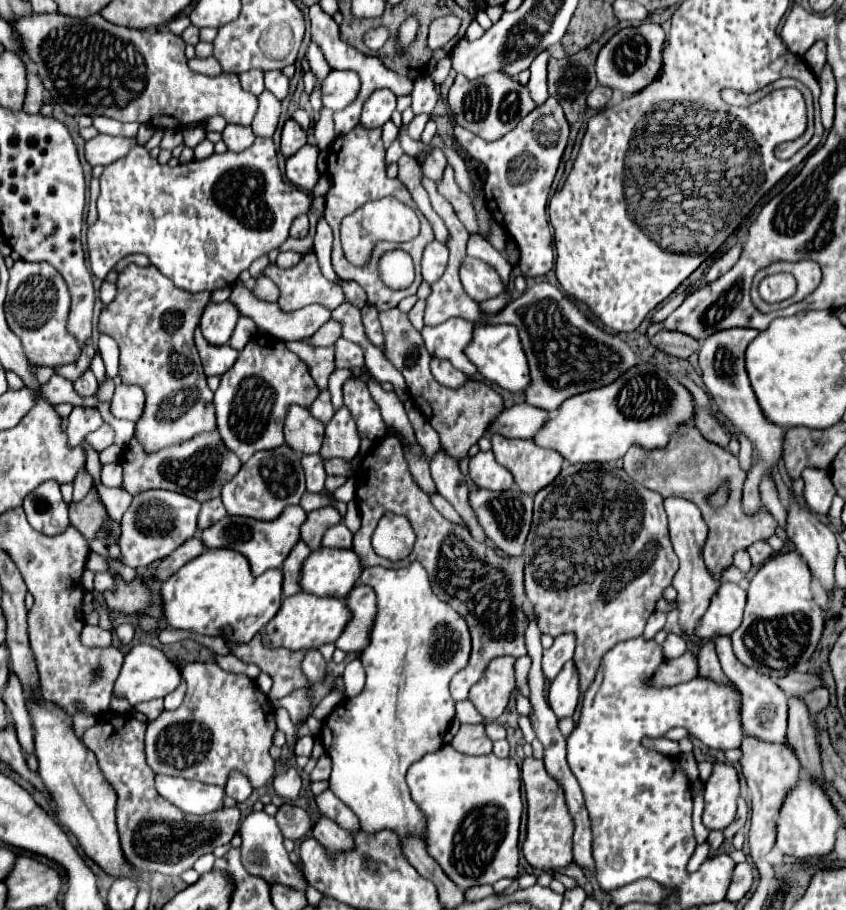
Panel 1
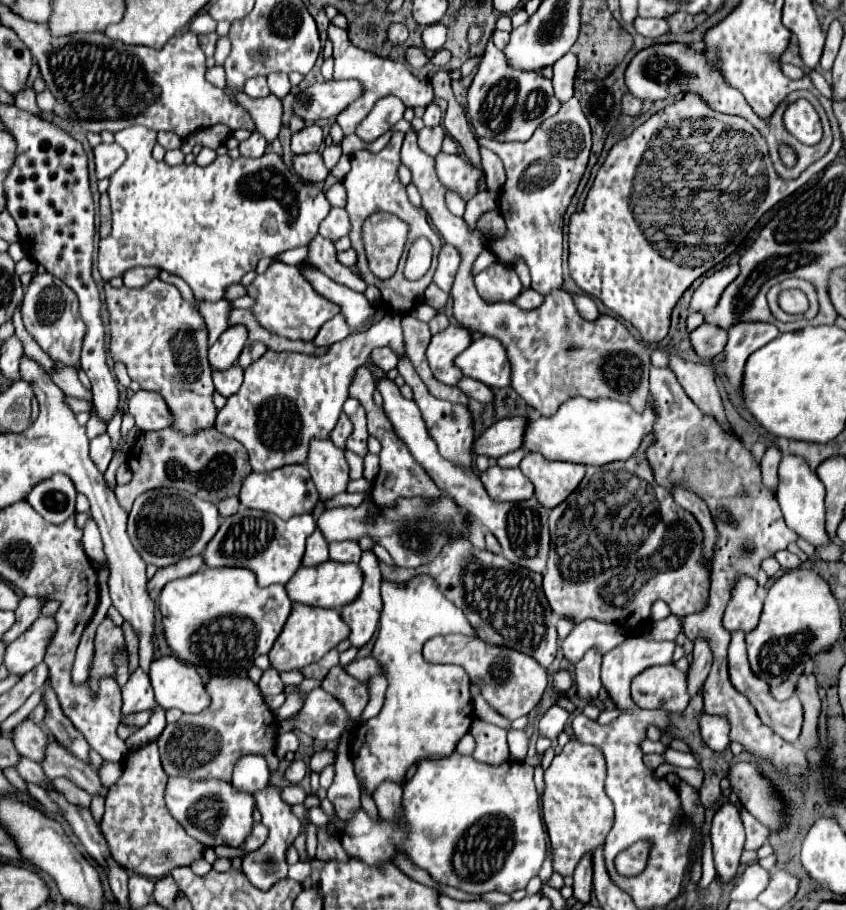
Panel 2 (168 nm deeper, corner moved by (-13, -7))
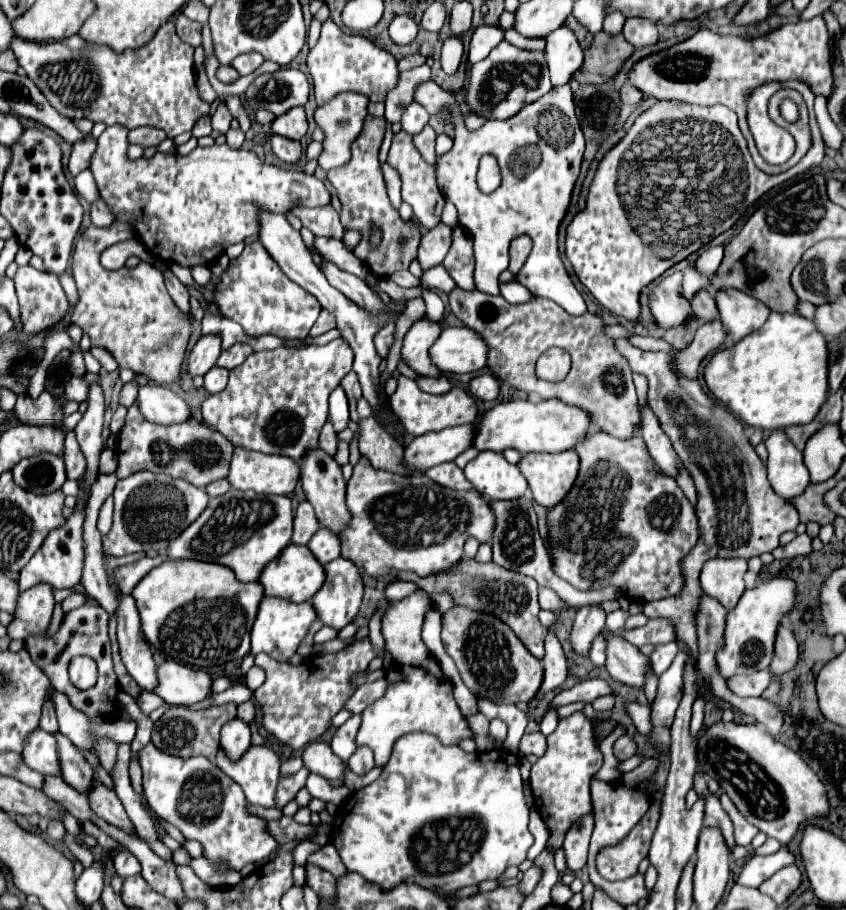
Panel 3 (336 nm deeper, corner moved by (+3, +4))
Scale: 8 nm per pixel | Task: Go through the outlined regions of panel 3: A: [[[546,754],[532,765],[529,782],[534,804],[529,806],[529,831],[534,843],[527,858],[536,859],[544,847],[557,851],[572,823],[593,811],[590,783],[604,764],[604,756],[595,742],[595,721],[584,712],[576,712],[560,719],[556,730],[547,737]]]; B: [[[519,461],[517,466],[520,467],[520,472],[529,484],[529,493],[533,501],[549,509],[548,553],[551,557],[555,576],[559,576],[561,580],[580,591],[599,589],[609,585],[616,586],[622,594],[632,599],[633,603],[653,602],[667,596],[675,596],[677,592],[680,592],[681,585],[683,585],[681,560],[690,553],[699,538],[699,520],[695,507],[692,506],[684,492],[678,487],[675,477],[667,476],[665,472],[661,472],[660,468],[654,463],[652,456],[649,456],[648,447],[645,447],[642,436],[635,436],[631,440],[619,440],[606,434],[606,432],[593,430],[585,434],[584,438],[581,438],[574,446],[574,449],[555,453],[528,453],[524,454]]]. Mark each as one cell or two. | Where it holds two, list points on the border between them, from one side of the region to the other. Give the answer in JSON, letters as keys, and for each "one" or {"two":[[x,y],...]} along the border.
{"A":{"two":[[534,803],[534,807],[549,832],[546,843],[548,845]]},"B":{"two":[[572,449],[579,458],[578,474],[565,497],[549,509]]}}

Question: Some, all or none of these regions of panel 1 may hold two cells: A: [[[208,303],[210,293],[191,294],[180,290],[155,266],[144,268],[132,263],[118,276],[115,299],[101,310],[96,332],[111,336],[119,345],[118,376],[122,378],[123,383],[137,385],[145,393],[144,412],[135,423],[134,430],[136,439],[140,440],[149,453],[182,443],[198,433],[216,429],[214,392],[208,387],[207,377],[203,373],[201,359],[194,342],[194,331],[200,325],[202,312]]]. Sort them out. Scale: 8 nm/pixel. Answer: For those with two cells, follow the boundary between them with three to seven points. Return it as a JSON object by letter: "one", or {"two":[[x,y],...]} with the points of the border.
{"A":"one"}

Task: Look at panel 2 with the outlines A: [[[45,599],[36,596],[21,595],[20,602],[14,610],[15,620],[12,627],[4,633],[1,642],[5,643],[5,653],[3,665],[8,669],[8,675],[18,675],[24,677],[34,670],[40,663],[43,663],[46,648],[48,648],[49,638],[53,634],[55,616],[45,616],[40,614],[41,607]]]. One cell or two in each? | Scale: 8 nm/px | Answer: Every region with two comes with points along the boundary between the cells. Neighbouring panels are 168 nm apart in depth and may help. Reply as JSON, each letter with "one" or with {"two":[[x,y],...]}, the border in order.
{"A":{"two":[[40,614],[26,630],[7,645]]}}

